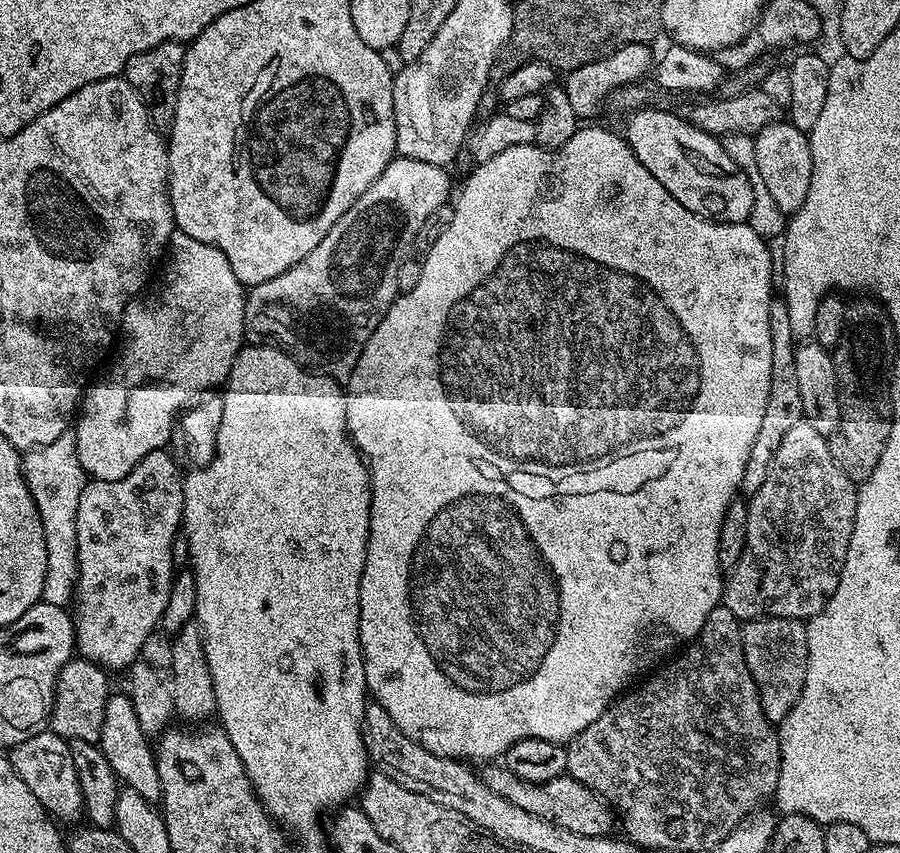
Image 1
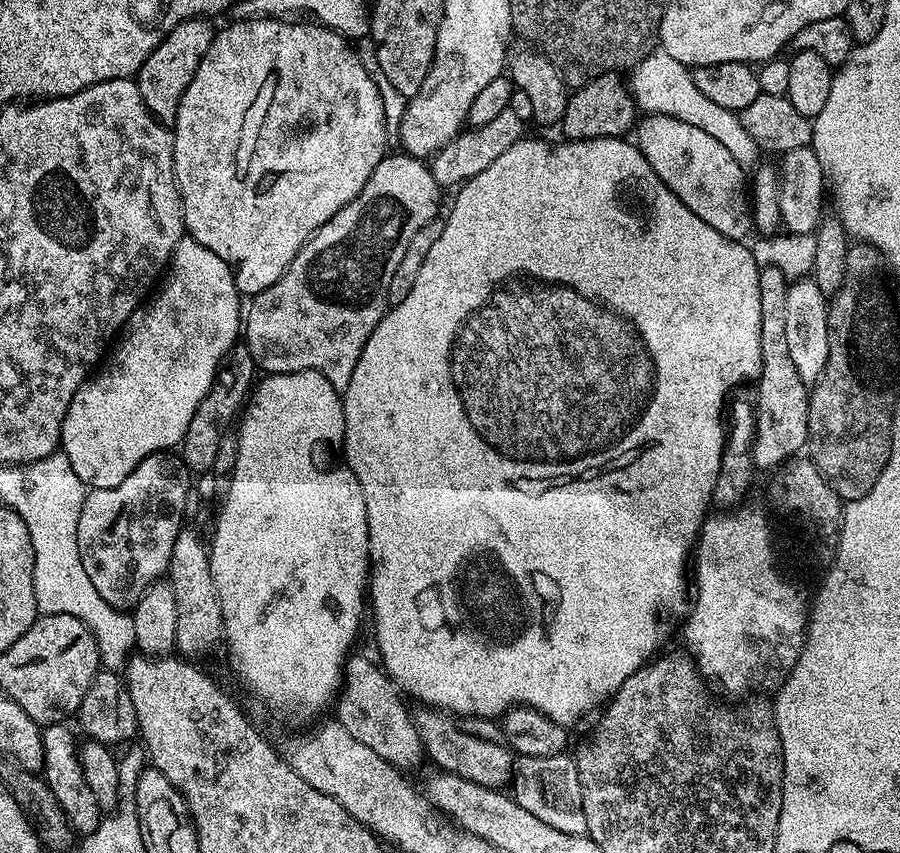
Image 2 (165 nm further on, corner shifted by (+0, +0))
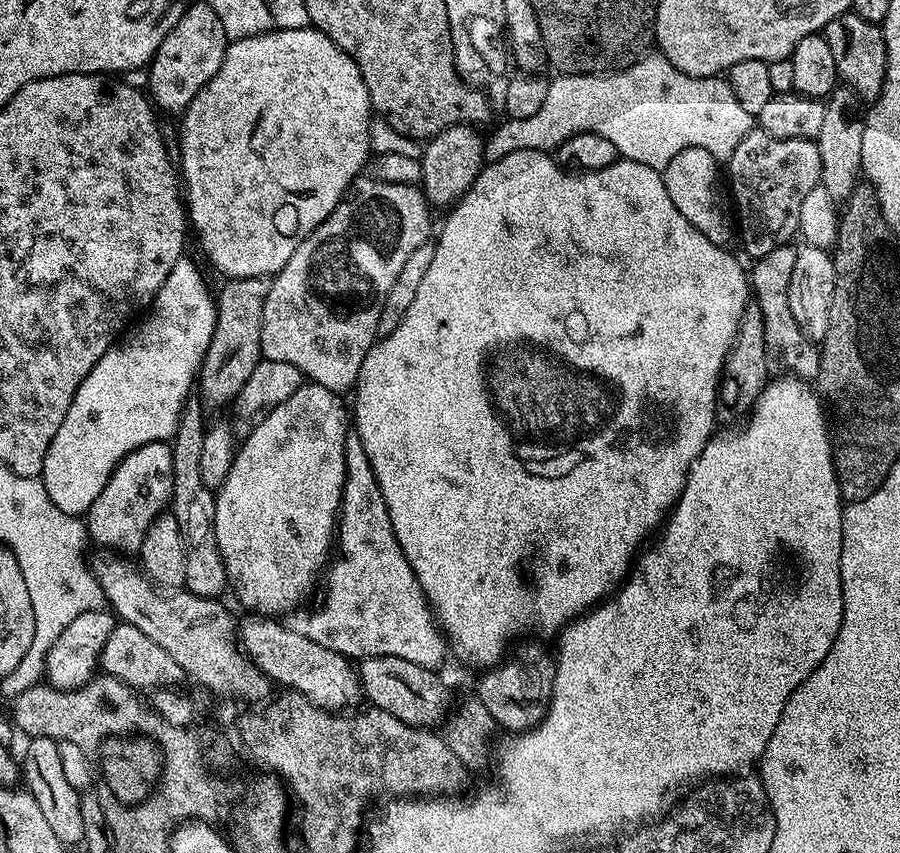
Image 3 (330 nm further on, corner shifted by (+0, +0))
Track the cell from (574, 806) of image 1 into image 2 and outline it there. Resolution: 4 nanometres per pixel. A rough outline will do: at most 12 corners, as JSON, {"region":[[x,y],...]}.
{"region":[[417,707],[424,755],[497,790],[514,753],[495,719]]}

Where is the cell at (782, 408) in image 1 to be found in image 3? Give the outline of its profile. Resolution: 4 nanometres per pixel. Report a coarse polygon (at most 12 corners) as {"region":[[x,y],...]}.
{"region":[[791,243],[755,257],[750,292],[769,373],[815,381],[820,350],[794,322]]}

